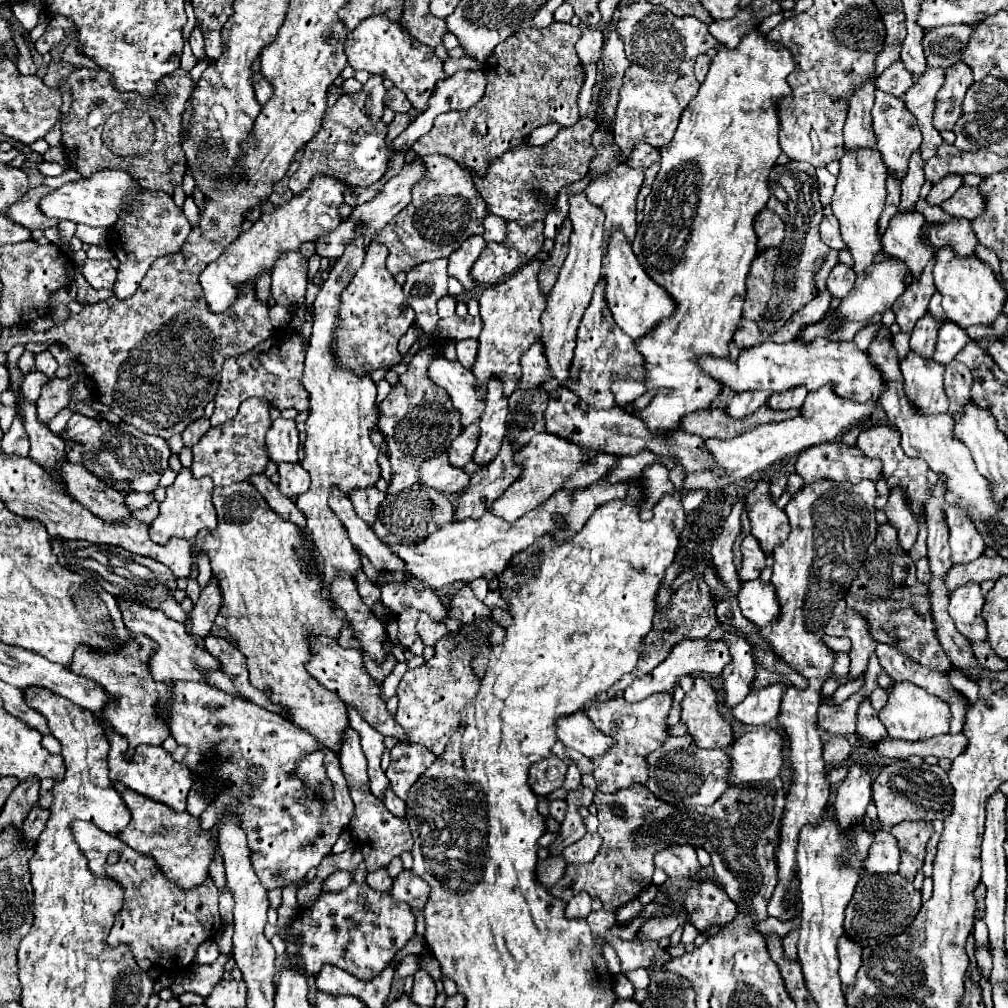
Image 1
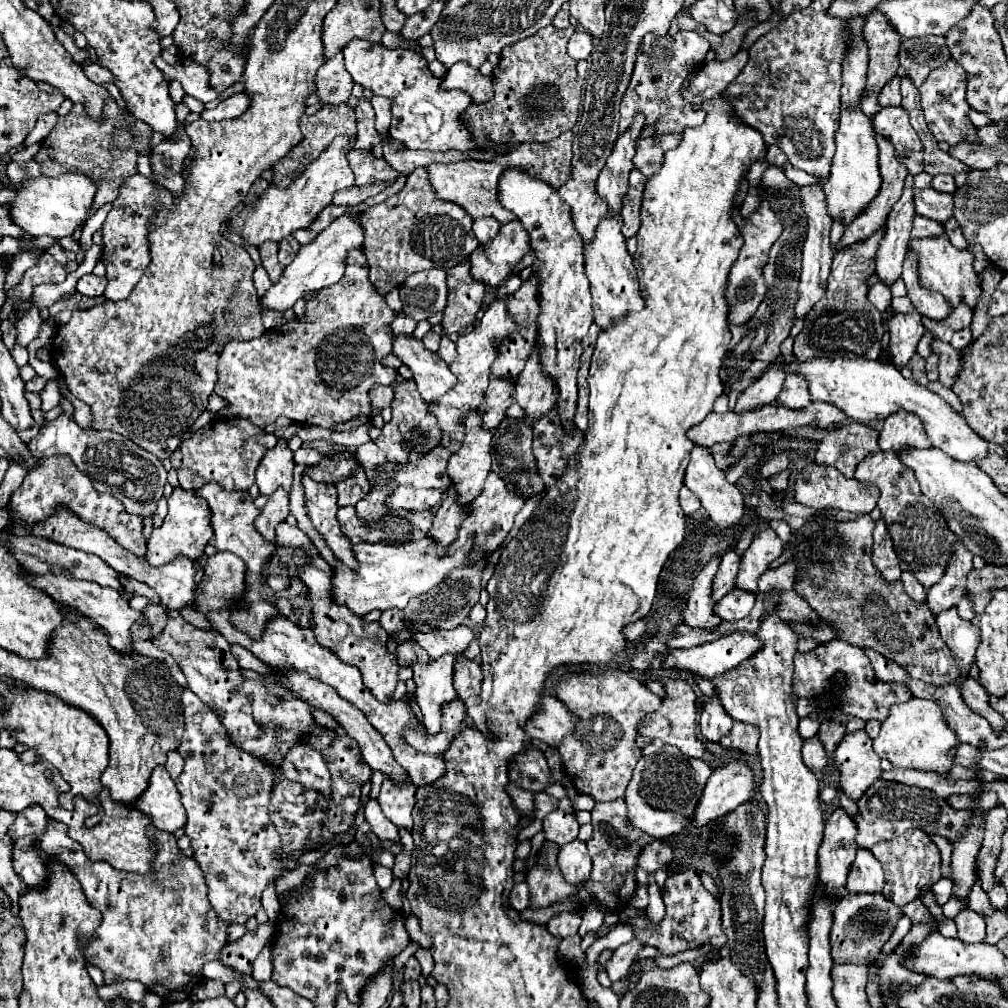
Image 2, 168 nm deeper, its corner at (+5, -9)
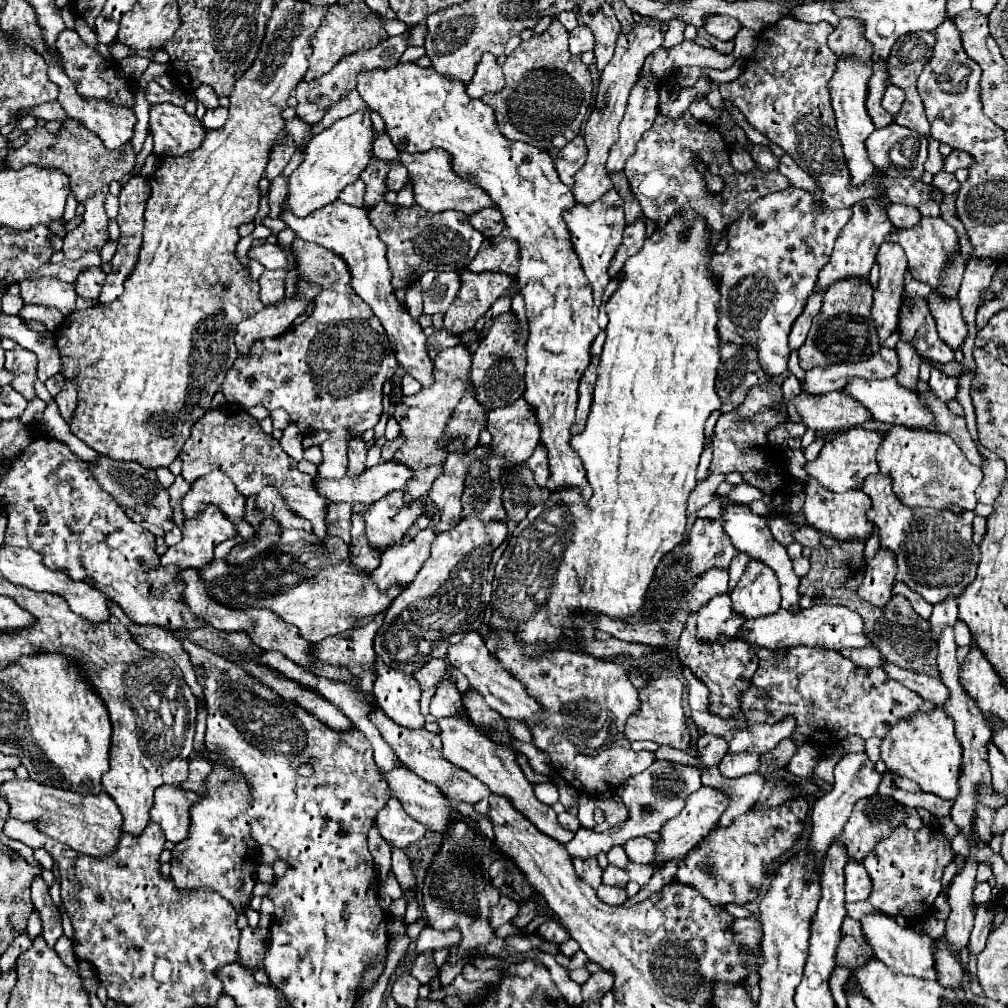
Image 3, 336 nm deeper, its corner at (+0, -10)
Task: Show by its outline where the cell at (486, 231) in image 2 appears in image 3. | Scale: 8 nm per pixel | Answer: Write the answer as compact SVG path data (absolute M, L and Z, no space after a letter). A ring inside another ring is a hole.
M495 208L479 210L477 214L471 214L469 218L471 218L473 228L479 230L485 238L495 238L503 230L503 218L501 218L499 210L495 210Z

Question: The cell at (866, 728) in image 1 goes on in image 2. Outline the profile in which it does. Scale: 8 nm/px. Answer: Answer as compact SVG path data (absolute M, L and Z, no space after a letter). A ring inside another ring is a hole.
M856 731L840 741L834 765L840 773L840 789L852 801L858 801L882 773L880 759L872 749L872 741L866 737L866 731Z

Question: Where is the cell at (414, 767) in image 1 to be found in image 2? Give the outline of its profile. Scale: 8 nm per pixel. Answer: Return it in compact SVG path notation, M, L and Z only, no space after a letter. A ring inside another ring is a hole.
M390 781L382 783L382 791L378 797L378 803L382 807L382 813L398 827L398 829L408 829L412 831L412 807L416 803L414 799L416 787L410 785L410 789L394 789Z

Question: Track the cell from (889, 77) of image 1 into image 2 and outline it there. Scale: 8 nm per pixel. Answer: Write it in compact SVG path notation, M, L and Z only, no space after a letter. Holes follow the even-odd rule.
M894 77L894 79L880 91L878 103L880 103L882 107L898 107L900 101L902 101L902 97L900 97L900 79Z

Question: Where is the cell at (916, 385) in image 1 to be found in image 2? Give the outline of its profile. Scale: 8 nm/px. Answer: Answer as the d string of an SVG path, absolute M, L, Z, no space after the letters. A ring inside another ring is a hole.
M894 413L884 421L878 445L882 451L900 455L904 449L930 449L930 439L922 429L922 421L914 413Z

